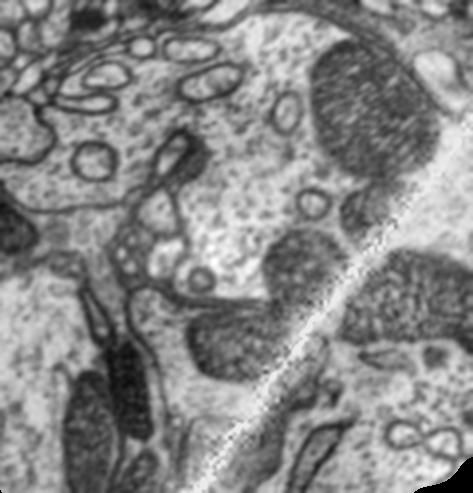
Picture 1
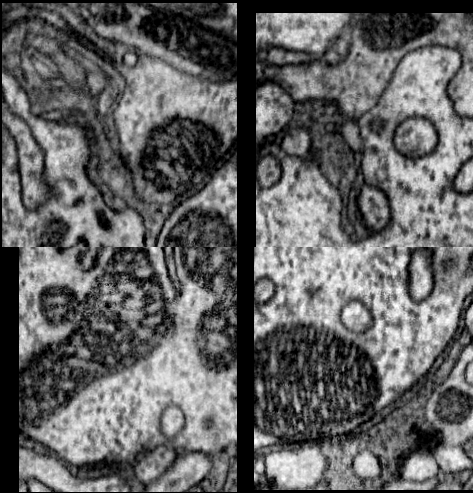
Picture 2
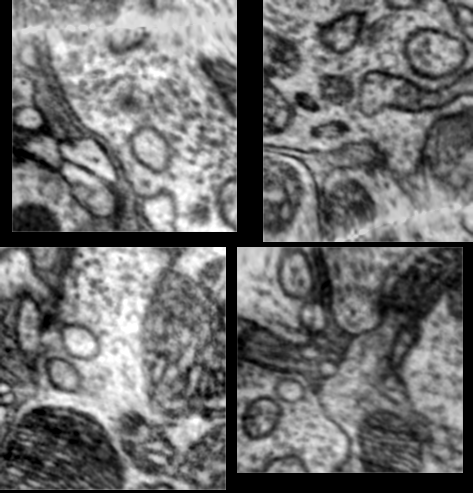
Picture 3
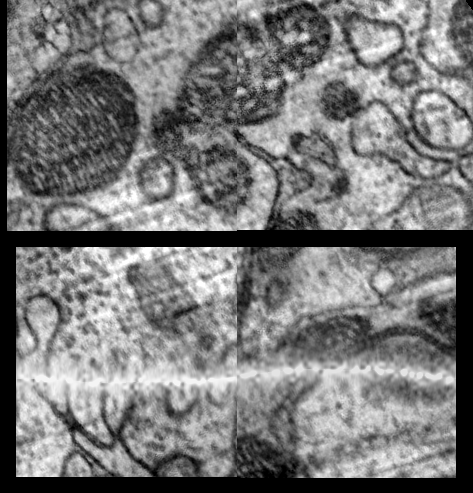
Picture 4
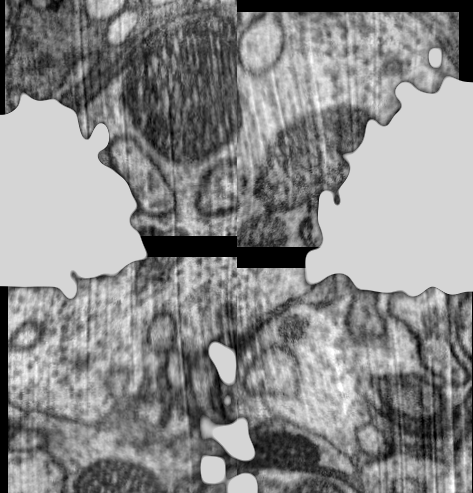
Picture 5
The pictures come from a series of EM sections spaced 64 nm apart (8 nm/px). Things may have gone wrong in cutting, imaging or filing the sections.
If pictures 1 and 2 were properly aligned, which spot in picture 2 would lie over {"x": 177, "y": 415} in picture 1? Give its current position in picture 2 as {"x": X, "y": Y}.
{"x": 138, "y": 64}

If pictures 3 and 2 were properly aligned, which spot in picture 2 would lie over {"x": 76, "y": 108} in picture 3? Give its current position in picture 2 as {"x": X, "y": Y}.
{"x": 441, "y": 340}

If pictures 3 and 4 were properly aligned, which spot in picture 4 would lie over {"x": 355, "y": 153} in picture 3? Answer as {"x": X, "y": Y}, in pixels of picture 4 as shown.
{"x": 328, "y": 179}

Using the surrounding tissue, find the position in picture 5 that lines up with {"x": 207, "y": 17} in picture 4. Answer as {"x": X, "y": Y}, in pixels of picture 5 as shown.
{"x": 350, "y": 91}

